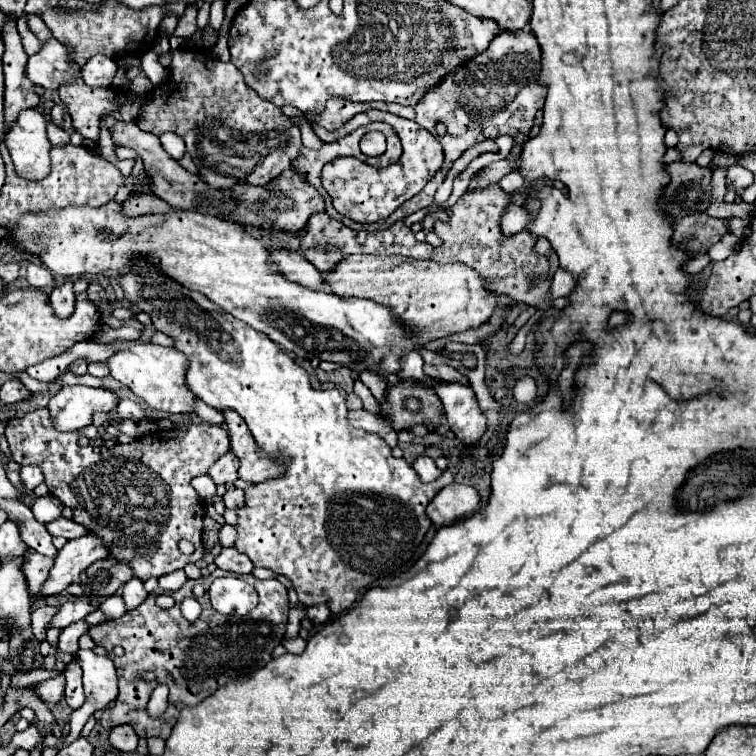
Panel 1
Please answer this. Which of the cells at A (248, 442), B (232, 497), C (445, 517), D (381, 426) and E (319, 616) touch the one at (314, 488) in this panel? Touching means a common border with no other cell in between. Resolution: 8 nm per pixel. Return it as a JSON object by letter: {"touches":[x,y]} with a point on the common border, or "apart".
{"A":{"touches":[259,447]},"B":{"touches":[244,500]},"C":{"touches":[431,499]},"D":{"touches":[367,431]},"E":{"touches":[323,604]}}

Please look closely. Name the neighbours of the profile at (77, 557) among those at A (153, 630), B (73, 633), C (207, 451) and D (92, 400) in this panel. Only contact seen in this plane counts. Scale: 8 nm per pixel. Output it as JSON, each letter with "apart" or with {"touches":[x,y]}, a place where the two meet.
{"A":"apart","B":"apart","C":{"touches":[102,541]},"D":"apart"}

